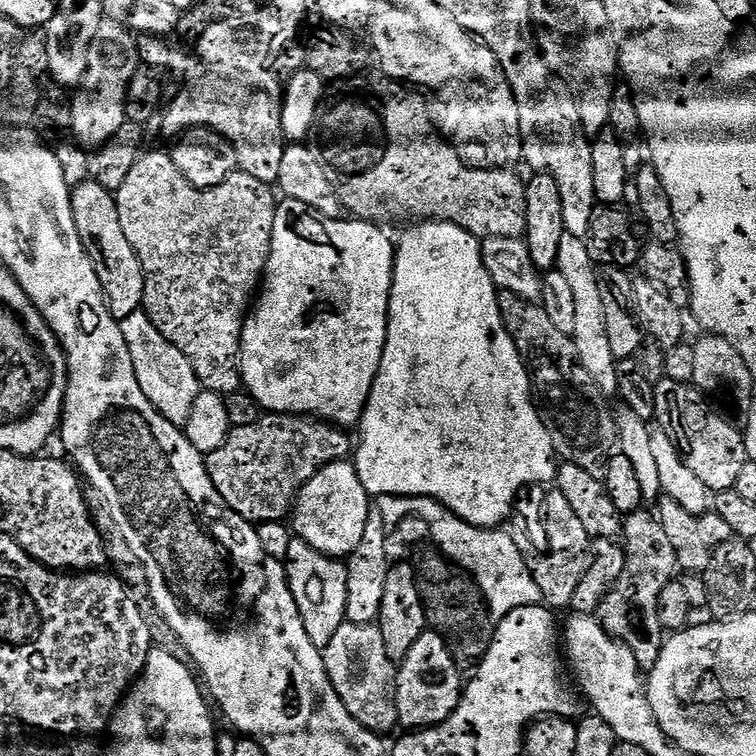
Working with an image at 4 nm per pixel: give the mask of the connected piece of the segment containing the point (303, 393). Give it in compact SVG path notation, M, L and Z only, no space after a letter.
M280 202L276 212L274 208L274 219L270 224L270 239L268 241L268 255L264 266L264 275L262 277L262 287L258 292L258 299L255 301L254 307L247 313L244 321L244 331L240 334L240 347L238 349L238 367L242 373L242 384L249 396L260 405L261 409L267 410L272 414L307 414L312 418L319 418L325 422L331 422L333 425L339 426L345 430L351 429L364 415L364 402L372 389L372 377L380 369L380 354L382 351L382 341L388 333L388 290L390 287L390 244L388 248L388 240L384 236L380 236L381 229L373 225L370 220L358 220L355 218L344 218L348 220L340 220L341 218L318 218L317 213L309 210L304 204L295 202Z

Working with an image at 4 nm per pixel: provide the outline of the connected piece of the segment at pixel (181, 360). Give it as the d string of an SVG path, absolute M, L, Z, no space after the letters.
M143 310L119 321L118 328L124 335L124 344L128 347L129 358L132 359L132 372L136 375L135 387L146 394L157 413L160 411L170 423L182 426L188 421L192 404L202 391L191 364L155 330Z

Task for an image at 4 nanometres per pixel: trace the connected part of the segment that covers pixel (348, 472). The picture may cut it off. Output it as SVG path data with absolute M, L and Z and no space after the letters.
M347 459L336 460L320 468L303 488L294 496L296 513L292 516L291 527L301 541L312 549L313 553L329 558L344 558L352 553L360 541L364 520L370 507L368 491L356 473L355 463Z

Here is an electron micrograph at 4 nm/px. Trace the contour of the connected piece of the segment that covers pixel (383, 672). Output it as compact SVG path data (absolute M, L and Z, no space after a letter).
M345 622L342 626L338 626L338 634L334 634L334 638L330 638L328 645L322 649L324 669L330 678L332 688L342 702L342 706L346 706L350 718L354 718L362 727L377 734L385 734L384 732L390 731L392 727L395 729L398 724L394 699L393 669L391 667L389 669L383 668L382 665L376 664L376 659L382 656L383 652L384 643L380 637L380 629L371 623L354 624Z

